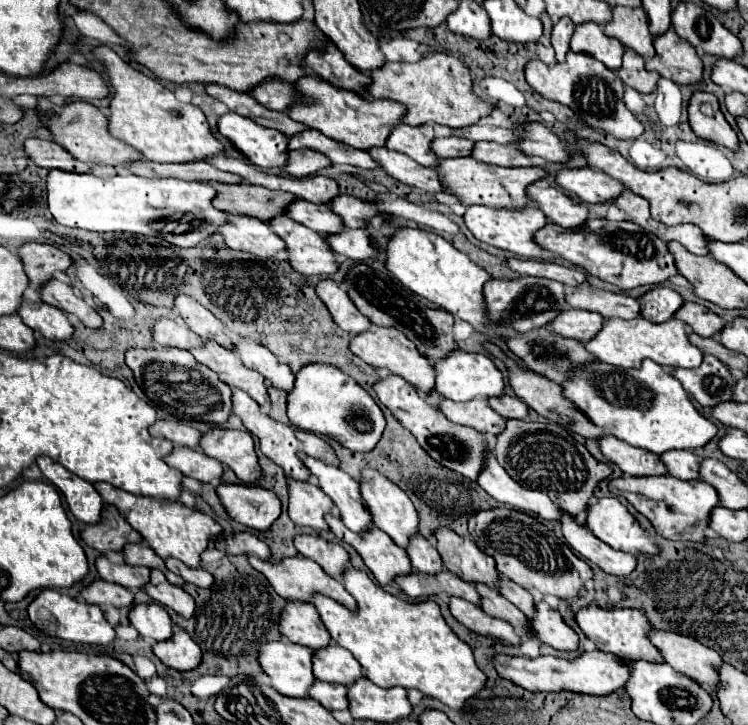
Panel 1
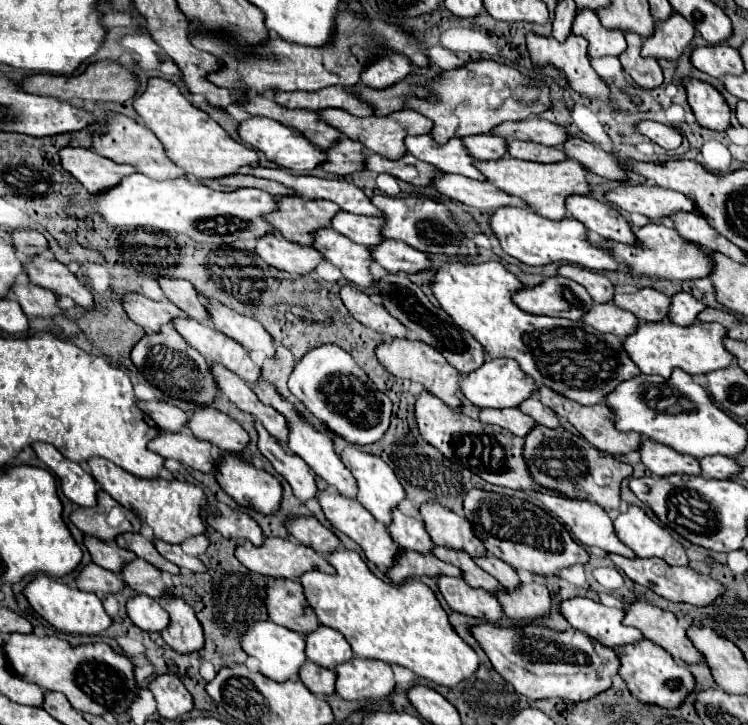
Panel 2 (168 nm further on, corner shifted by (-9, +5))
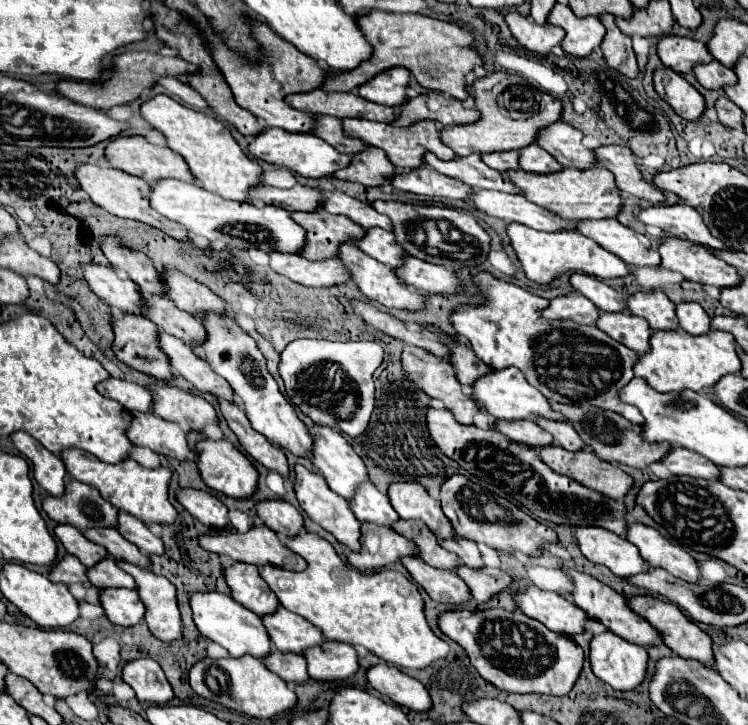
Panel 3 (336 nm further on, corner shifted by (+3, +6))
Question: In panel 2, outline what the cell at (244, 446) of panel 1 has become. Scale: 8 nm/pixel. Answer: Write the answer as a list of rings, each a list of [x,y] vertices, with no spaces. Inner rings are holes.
[[[212,407],[196,409],[188,419],[188,429],[198,439],[210,441],[212,445],[232,455],[242,455],[250,443],[250,435],[240,427],[240,423]]]

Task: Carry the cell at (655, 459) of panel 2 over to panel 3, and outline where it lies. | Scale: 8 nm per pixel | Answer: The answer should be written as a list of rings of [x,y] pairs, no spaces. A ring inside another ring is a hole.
[[[674,448],[672,452],[668,452],[668,456],[662,460],[662,464],[672,474],[706,478],[706,480],[720,480],[720,466],[712,464],[704,456],[700,456],[692,450],[686,450],[686,448]]]

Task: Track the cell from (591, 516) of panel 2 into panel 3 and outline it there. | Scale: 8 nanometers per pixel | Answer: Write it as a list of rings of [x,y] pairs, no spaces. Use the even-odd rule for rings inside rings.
[[[582,526],[576,528],[576,536],[582,554],[596,564],[608,566],[616,576],[628,578],[646,572],[650,568],[646,560],[642,560],[638,548],[614,532],[594,526],[590,528]]]

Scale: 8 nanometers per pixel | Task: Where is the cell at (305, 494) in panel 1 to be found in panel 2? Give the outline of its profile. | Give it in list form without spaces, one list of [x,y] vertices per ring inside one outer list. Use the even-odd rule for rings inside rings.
[[[256,421],[256,429],[258,429],[258,449],[260,453],[274,465],[274,469],[290,483],[294,495],[298,497],[300,503],[306,503],[310,499],[318,499],[318,485],[316,485],[316,477],[310,471],[310,467],[296,457],[294,453],[282,449],[274,437],[270,437],[270,433],[262,427],[262,423]]]

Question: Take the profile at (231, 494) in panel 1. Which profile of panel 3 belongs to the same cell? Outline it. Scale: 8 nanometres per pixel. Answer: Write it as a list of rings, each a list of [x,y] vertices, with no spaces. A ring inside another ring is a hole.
[[[202,438],[196,444],[196,464],[198,464],[200,476],[206,482],[206,486],[210,486],[216,492],[222,492],[230,498],[248,498],[256,490],[256,480],[258,480],[256,468],[232,442],[224,438],[222,440]]]

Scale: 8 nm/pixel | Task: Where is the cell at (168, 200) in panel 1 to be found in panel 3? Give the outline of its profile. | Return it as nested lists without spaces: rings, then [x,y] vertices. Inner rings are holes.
[[[160,180],[150,194],[150,204],[156,212],[160,212],[162,216],[182,224],[192,236],[202,236],[206,238],[212,246],[216,248],[224,248],[224,246],[232,246],[236,250],[248,250],[248,248],[258,248],[264,250],[266,254],[270,252],[288,252],[288,254],[300,254],[304,244],[306,244],[306,232],[302,226],[298,226],[292,218],[290,212],[286,212],[284,208],[276,208],[276,206],[254,206],[254,204],[242,204],[242,202],[232,202],[226,200],[222,196],[216,196],[196,184],[188,184],[188,182],[180,182],[180,180]]]

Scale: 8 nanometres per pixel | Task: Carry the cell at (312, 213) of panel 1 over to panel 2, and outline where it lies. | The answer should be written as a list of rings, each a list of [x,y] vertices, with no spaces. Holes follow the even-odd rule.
[[[340,211],[336,213],[336,217],[332,217],[330,227],[334,231],[340,231],[354,243],[360,243],[366,247],[382,241],[382,235],[380,235],[382,219],[380,217],[364,217],[364,215],[352,215],[352,213]]]

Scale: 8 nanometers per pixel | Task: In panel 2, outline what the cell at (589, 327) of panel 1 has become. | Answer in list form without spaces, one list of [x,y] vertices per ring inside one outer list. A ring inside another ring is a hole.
[[[612,303],[594,305],[580,321],[584,325],[592,325],[600,333],[612,333],[616,337],[630,335],[638,325],[638,319],[632,313],[618,309]]]

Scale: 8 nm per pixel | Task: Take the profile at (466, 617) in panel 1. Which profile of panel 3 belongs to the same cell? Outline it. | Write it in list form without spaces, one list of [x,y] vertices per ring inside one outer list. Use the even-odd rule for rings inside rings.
[[[404,556],[400,562],[410,572],[410,576],[430,594],[432,600],[442,604],[462,604],[472,598],[468,586],[454,572],[432,568],[418,556]]]

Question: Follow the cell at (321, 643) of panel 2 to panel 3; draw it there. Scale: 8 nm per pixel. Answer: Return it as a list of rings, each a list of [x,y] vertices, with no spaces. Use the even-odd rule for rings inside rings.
[[[278,606],[272,614],[264,614],[262,620],[264,628],[268,628],[272,646],[280,652],[302,654],[306,648],[324,642],[324,636],[318,632],[316,626],[282,606]]]

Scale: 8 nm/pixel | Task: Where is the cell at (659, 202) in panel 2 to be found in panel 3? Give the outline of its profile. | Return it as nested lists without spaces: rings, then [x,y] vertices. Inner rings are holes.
[[[678,204],[678,206],[650,206],[646,210],[640,210],[638,220],[650,226],[658,226],[670,236],[690,240],[694,244],[706,246],[710,250],[730,250],[728,246],[722,244],[722,240],[716,240],[702,216],[688,204]]]

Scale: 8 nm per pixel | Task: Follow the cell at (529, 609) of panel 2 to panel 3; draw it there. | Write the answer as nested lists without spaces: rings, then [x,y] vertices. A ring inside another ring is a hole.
[[[460,564],[460,566],[456,568],[456,574],[466,582],[466,586],[470,588],[472,598],[474,598],[478,604],[490,600],[494,594],[498,594],[502,588],[510,586],[510,582],[512,582],[512,578],[510,578],[504,570],[490,568],[490,566],[472,570],[472,568]]]

